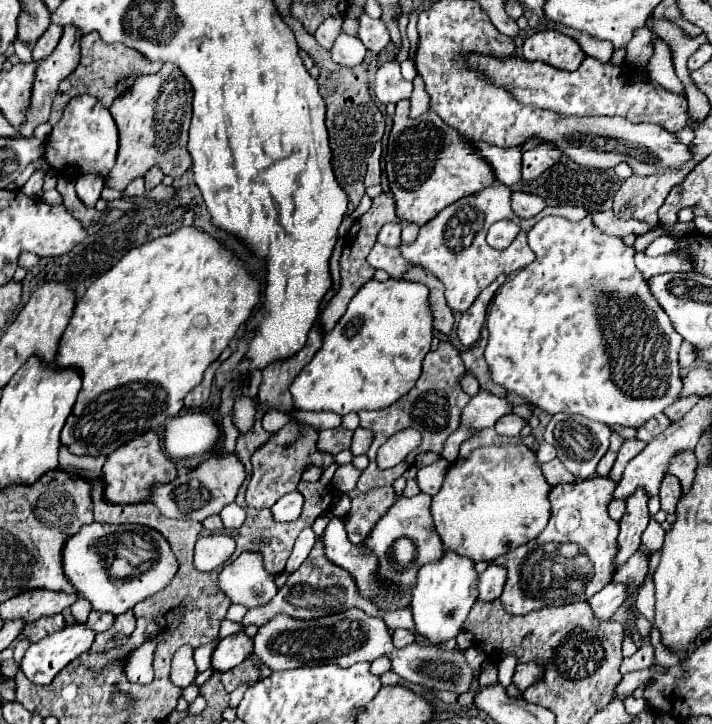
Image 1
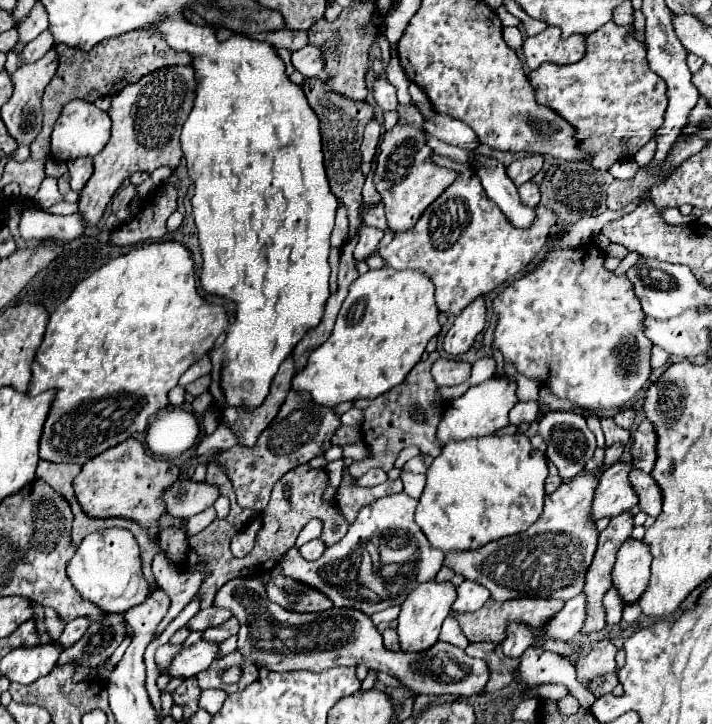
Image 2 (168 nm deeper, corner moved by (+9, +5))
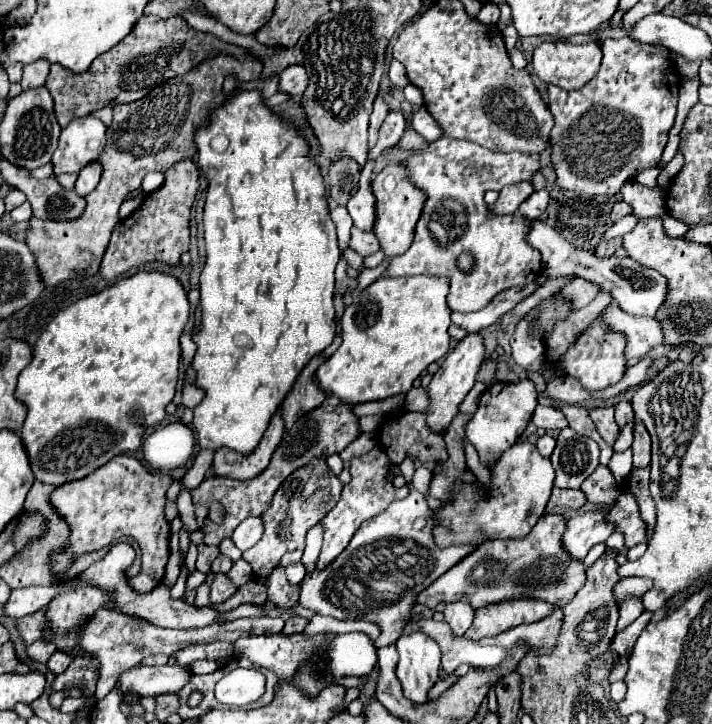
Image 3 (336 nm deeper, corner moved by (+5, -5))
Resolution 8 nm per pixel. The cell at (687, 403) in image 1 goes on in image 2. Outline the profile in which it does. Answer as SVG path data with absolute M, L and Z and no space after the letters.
M643 420L635 434L633 434L633 456L635 456L635 468L639 470L653 470L657 460L657 432L651 424L651 420Z

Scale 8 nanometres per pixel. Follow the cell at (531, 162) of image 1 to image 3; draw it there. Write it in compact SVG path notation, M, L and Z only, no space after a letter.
M519 182L517 186L507 186L505 190L499 192L499 198L495 204L489 206L491 214L497 216L505 216L505 214L515 214L519 204L523 200L527 200L533 194L533 186L531 182Z

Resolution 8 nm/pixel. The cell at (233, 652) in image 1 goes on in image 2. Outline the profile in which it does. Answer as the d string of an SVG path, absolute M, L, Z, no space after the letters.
M199 640L191 646L185 646L175 658L173 664L169 668L169 676L195 676L199 672L203 672L205 668L209 668L209 664L213 664L213 660L217 660L219 654L219 644L215 642L207 642L207 640Z

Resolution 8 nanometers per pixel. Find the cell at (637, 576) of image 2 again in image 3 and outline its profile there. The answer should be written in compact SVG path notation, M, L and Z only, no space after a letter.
M629 598L629 602L619 604L619 624L617 630L625 630L635 618L639 618L643 612L643 604L637 602L637 598Z

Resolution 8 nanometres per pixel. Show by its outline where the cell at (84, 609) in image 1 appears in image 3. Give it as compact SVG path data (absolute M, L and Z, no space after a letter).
M33 642L31 646L27 646L27 656L29 656L31 660L43 662L43 664L51 658L53 652L55 652L53 646L45 646L45 642Z

